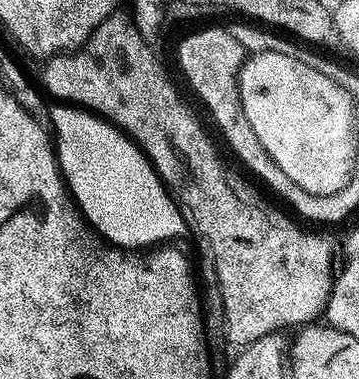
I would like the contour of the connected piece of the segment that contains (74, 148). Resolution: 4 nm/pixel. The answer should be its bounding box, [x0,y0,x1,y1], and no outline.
[48,104,189,250]

